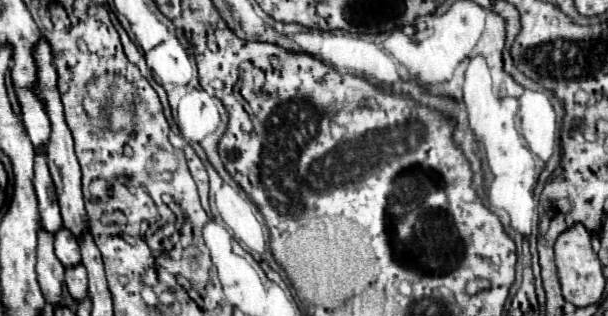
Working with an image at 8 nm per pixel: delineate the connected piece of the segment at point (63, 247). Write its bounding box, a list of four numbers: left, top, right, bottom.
[54,229,82,267]

